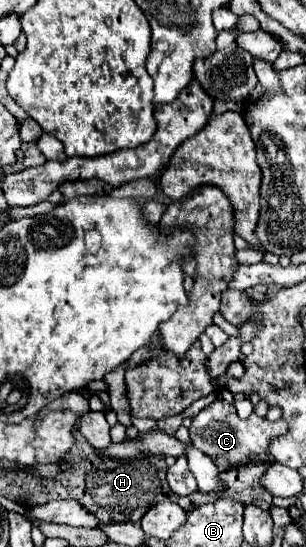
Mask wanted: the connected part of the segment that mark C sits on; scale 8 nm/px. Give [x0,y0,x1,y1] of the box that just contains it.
[189,399,289,469]

